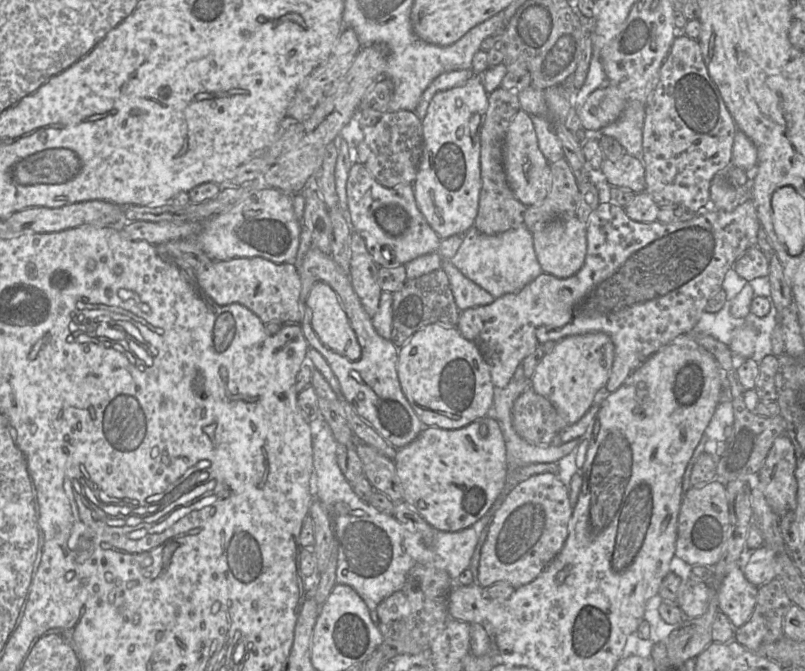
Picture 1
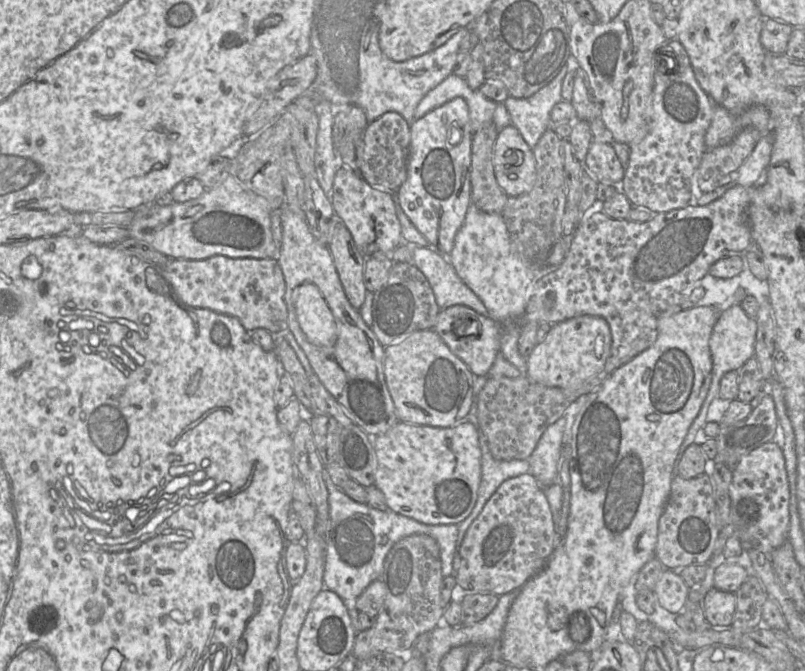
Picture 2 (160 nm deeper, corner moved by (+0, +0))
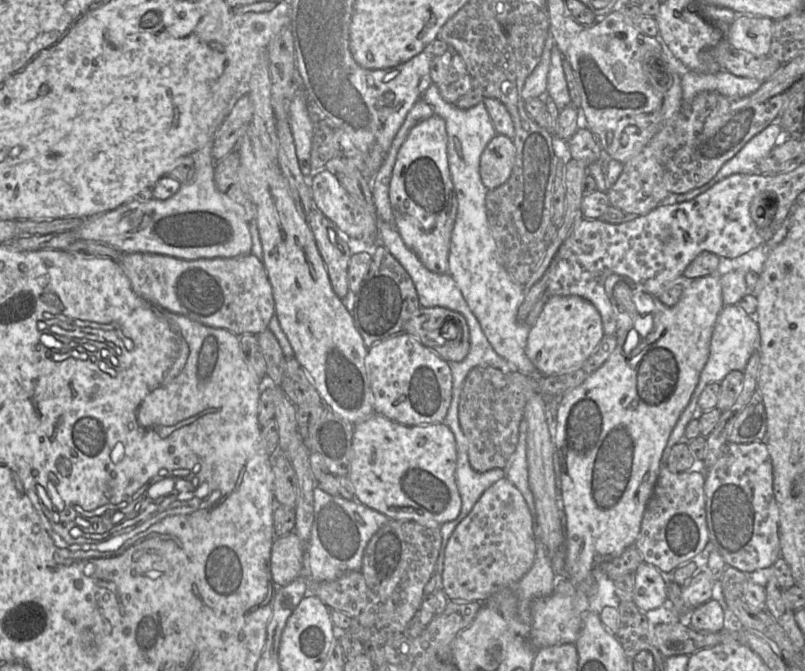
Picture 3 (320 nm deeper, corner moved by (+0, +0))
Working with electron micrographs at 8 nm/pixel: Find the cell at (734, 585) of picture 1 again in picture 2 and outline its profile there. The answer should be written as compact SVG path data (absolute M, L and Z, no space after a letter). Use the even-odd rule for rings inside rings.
M712 588L703 598L702 607L707 622L713 627L727 627L733 623L736 595Z

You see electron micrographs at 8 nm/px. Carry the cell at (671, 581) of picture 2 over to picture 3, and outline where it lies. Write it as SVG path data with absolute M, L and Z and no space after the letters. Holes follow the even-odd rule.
M643 562L636 569L634 580L633 602L638 609L645 612L666 603L665 575L655 566Z

